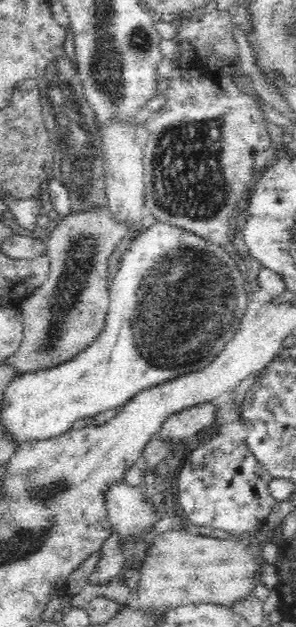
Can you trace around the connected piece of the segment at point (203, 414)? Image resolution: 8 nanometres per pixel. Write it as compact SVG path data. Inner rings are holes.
M213 401L184 409L169 417L158 434L163 440L186 440L195 436L201 429L212 428L217 423L219 405Z

